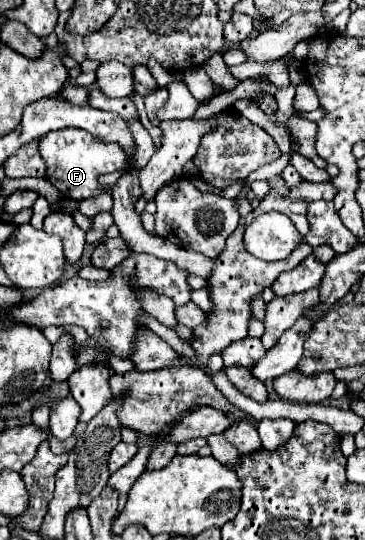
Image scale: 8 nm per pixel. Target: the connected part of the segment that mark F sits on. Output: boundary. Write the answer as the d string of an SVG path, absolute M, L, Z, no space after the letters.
M63 128L63 130L55 130L43 136L39 140L39 154L47 164L45 180L49 180L65 198L73 198L73 200L83 200L83 198L101 194L97 178L101 174L121 170L123 162L127 160L127 156L119 150L117 144L105 144L97 140L93 134L89 134L87 130L79 130L79 128Z

